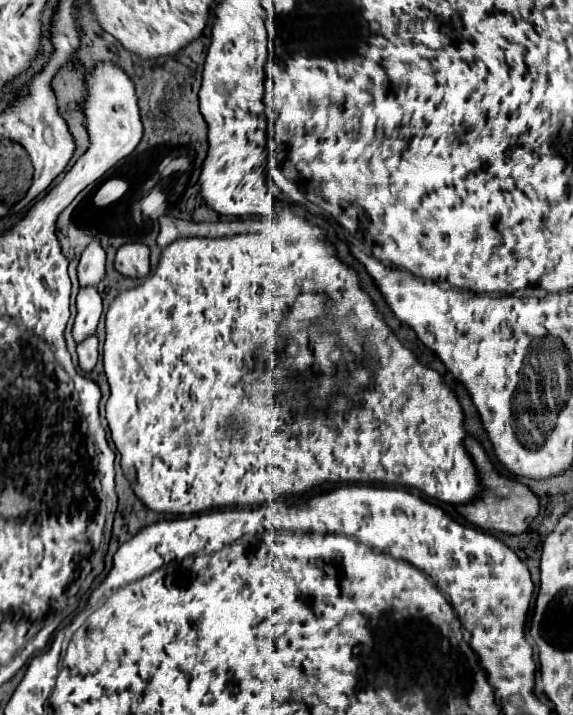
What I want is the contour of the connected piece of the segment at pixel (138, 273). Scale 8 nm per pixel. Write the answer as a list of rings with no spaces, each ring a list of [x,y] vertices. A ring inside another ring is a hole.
[[[134,242],[134,244],[124,244],[114,258],[114,268],[126,276],[126,278],[144,278],[150,272],[150,250],[148,246]]]

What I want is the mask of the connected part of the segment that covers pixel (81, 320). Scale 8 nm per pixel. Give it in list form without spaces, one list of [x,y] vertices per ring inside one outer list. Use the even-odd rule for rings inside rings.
[[[80,288],[76,306],[78,306],[78,314],[74,320],[72,336],[74,336],[74,342],[80,344],[82,340],[96,334],[96,326],[102,314],[102,298],[96,288]]]

